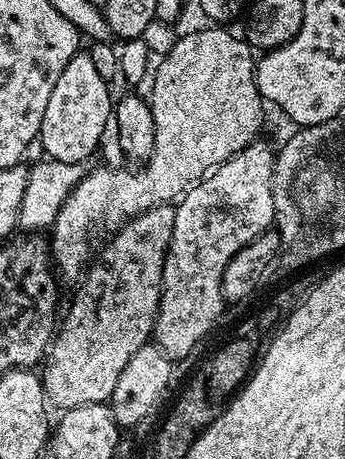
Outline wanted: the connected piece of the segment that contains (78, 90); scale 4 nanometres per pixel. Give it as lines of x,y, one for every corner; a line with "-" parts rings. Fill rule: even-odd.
79,52
72,56
72,60
68,60
68,64
64,64
64,72
60,72
60,80
56,80
56,88
52,88
52,96
48,99
48,108
44,108
44,120
42,121
42,132
40,135
40,146
46,149
44,152
47,159
55,158
58,161
68,162
86,162
94,154
94,149
102,142
102,137
105,136
106,130
108,134
108,127
112,122
112,97
110,98
110,86
108,82
100,78
96,72
95,65
92,64
92,56
88,52

